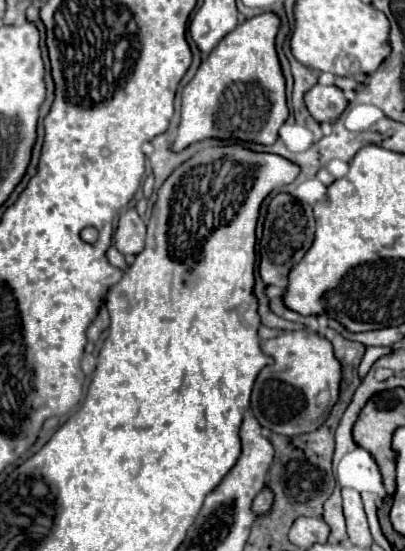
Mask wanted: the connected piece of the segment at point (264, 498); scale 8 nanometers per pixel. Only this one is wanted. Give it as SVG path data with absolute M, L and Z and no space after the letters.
M264 489L264 491L254 499L252 509L254 509L256 515L262 515L262 513L270 511L270 507L272 507L272 491L270 491L270 489Z

